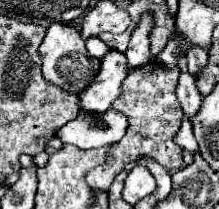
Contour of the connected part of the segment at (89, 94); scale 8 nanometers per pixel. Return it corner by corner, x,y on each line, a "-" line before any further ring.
112,50
102,58
102,66
90,88
80,94
80,108
86,112
106,112
122,94
122,84
132,72
126,68
126,54

